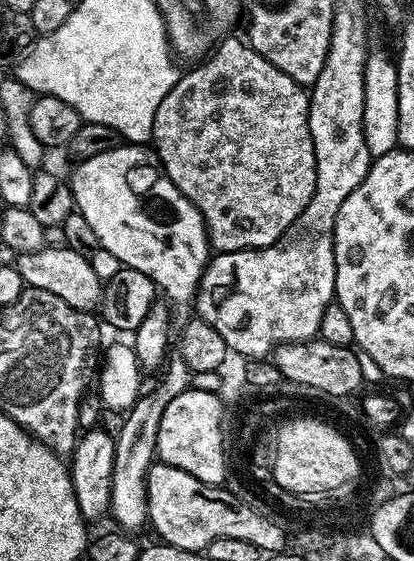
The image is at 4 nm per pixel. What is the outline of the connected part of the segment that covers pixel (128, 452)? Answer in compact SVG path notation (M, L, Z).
M180 360L168 363L164 371L165 379L161 382L161 390L142 393L134 406L124 415L125 423L121 431L116 431L114 474L111 480L110 511L111 518L122 531L136 532L141 525L145 526L148 514L147 484L148 470L155 462L157 453L157 437L159 436L159 420L163 420L163 412L167 404L171 404L174 394L181 394L190 389L191 372L187 364Z

